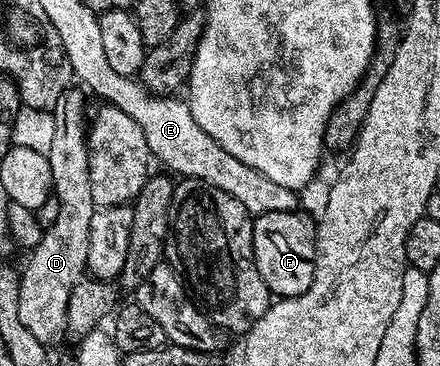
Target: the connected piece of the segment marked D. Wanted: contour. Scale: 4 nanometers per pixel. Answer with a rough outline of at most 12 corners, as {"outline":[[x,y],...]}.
{"outline":[[83,89],[55,104],[47,158],[58,216],[27,255],[18,314],[49,348],[85,277],[90,122]]}

